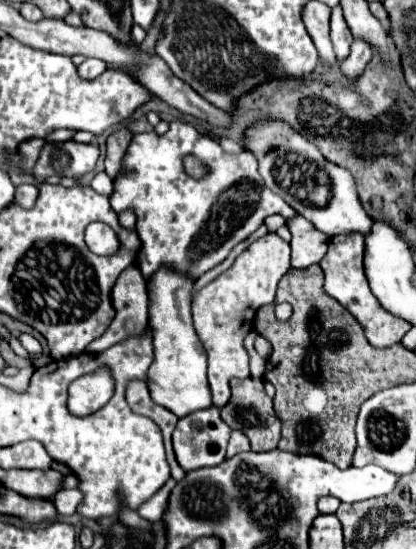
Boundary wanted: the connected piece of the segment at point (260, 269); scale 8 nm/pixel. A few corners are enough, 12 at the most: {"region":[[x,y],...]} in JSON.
{"region":[[268,233],[192,299],[212,403],[250,377],[244,337],[290,269]]}

